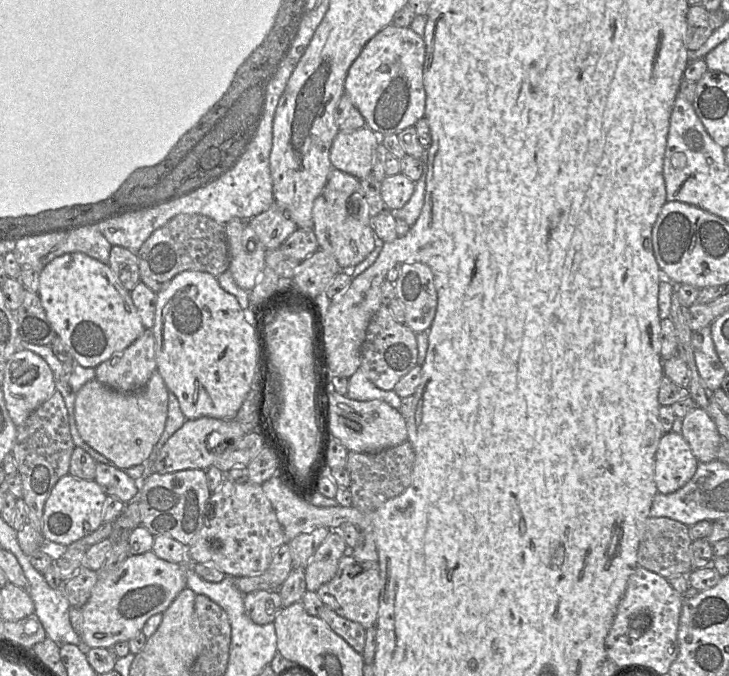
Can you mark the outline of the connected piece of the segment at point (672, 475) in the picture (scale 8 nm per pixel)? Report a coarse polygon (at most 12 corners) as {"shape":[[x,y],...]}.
{"shape":[[664,433],[655,454],[658,492],[670,494],[698,462],[681,433]]}

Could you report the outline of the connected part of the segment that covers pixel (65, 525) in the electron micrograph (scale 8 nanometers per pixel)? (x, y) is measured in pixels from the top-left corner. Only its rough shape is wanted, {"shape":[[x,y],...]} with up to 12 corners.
{"shape":[[67,474],[44,506],[42,535],[68,547],[103,523],[107,495]]}

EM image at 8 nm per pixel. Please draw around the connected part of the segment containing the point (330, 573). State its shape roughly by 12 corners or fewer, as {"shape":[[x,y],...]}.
{"shape":[[331,530],[305,568],[306,589],[331,581],[347,544]]}

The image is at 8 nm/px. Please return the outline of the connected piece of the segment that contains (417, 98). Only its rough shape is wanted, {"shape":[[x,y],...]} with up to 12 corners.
{"shape":[[390,24],[345,94],[379,136],[424,117],[424,39]]}

